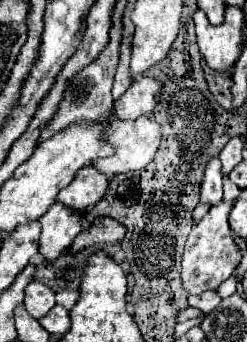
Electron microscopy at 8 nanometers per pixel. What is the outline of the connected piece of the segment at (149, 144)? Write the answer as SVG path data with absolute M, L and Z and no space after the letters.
M142 116L136 120L114 120L108 130L108 142L116 146L116 152L108 158L98 158L92 164L98 166L98 170L108 176L116 176L116 174L130 172L130 170L142 170L144 166L148 166L154 160L160 140L162 140L162 128L156 120L148 116Z

